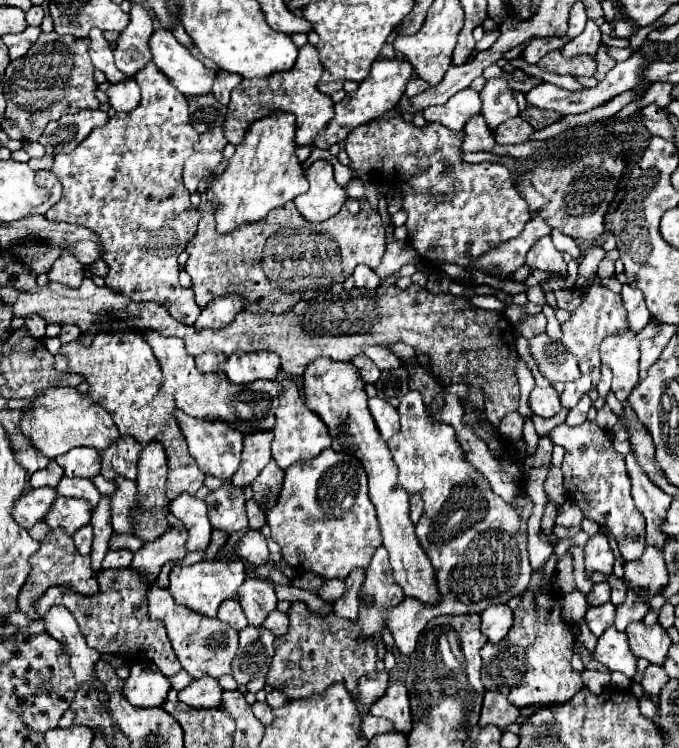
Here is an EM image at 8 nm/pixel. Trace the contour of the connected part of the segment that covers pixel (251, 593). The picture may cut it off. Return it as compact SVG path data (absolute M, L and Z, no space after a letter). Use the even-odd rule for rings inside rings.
M249 577L239 587L239 603L249 619L249 625L261 627L265 617L275 611L277 597L271 583L261 577Z

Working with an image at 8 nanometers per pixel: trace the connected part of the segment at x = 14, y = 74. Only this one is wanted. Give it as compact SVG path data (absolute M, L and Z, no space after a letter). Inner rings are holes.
M51 31L51 33L41 33L39 41L35 41L35 45L27 51L27 55L9 63L9 67L5 71L5 89L3 89L7 109L5 109L5 121L1 127L11 139L37 141L49 121L55 121L61 115L79 113L83 109L97 109L99 107L99 101L95 99L95 89L97 89L97 83L93 79L95 67L91 63L87 49L89 49L89 45L85 39L77 39L71 35L61 37L55 31Z

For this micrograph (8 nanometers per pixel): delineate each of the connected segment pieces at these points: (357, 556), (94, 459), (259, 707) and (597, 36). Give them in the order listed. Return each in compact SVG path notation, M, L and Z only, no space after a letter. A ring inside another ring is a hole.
M325 449L319 457L303 461L303 465L291 465L285 471L283 489L277 497L277 503L267 513L267 523L275 543L281 547L283 561L297 571L313 573L323 579L341 579L345 581L351 571L367 569L375 549L381 545L379 523L375 507L367 495L367 475L359 459Z
M75 447L55 459L67 477L95 477L99 473L99 451L91 447Z
M255 703L255 705L253 705L253 713L255 713L255 717L257 717L265 727L273 721L273 711L271 711L271 707L269 707L267 703Z
M587 21L585 31L583 31L579 37L571 39L571 41L561 49L561 53L563 53L565 59L579 57L579 55L589 55L589 57L593 57L593 55L597 53L599 43L601 43L601 31L599 31L599 27L595 25L595 21Z

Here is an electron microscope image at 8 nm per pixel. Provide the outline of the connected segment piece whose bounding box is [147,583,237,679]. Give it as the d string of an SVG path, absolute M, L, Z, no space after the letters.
M153 583L147 591L147 607L151 619L163 621L167 635L171 639L173 651L177 659L181 661L183 669L199 679L203 675L211 675L219 679L221 675L231 673L231 661L237 653L237 631L231 629L227 623L221 623L219 619L209 619L199 613L191 613L191 609L177 605L175 599L167 589L161 589L157 583Z

